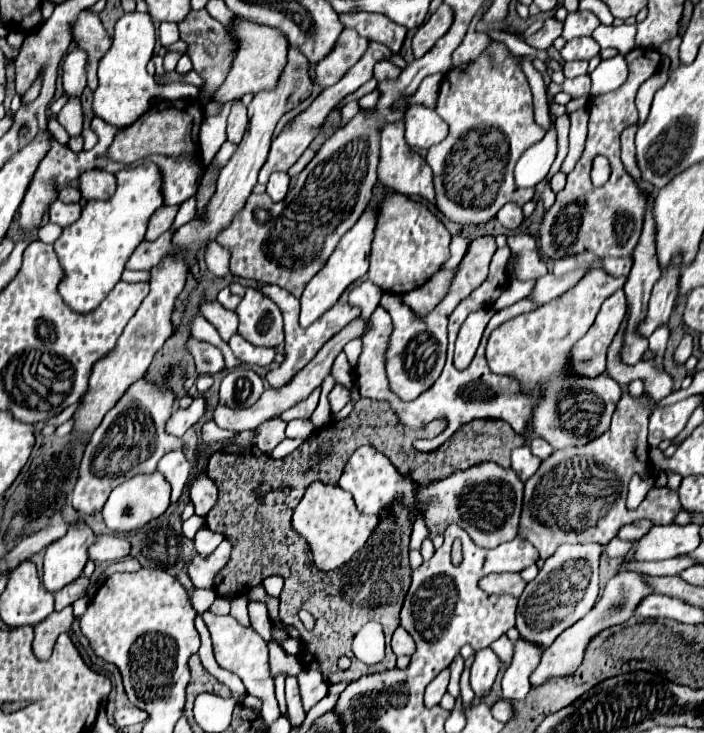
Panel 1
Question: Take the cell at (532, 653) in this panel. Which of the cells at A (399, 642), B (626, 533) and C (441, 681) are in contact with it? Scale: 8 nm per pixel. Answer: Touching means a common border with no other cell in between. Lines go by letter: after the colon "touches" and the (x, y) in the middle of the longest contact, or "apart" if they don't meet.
A: apart
B: apart
C: apart

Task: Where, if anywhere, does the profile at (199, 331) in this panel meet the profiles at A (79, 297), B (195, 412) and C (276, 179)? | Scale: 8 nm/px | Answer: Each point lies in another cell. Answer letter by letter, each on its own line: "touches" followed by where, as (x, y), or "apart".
A: apart
B: apart
C: apart

